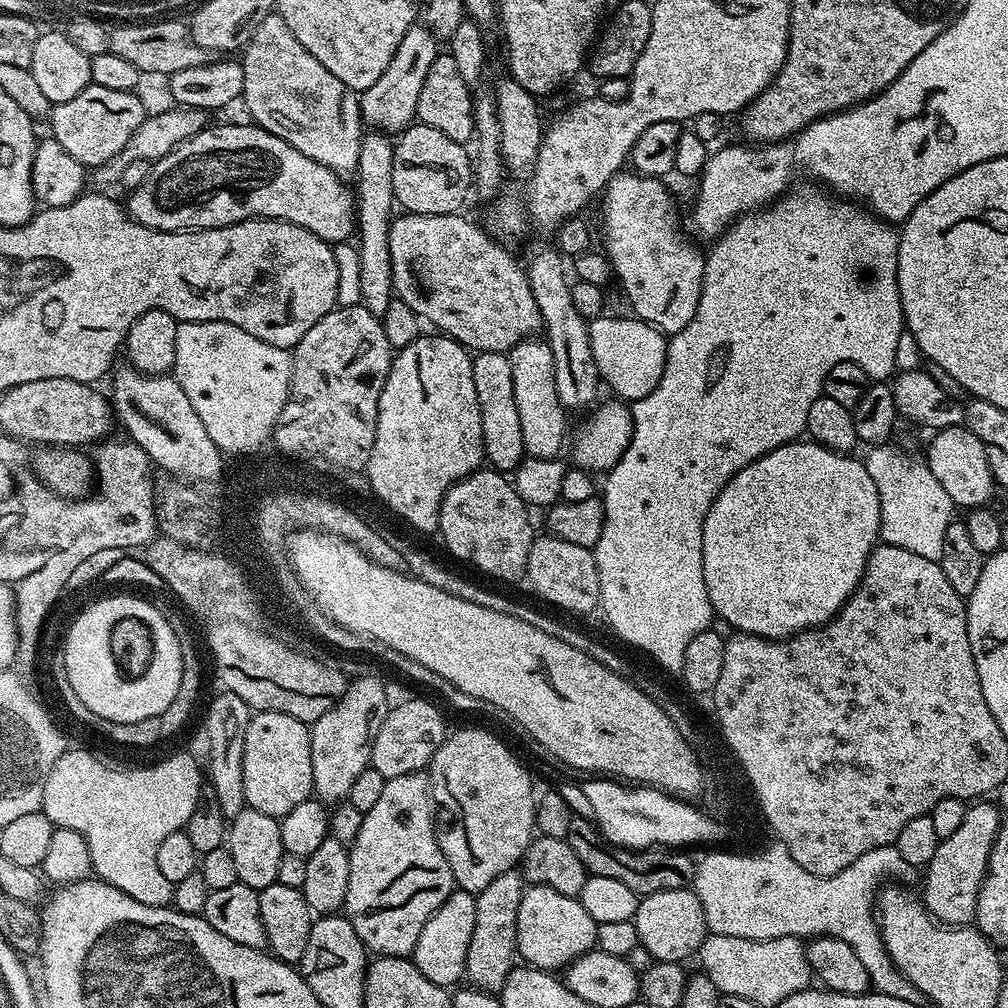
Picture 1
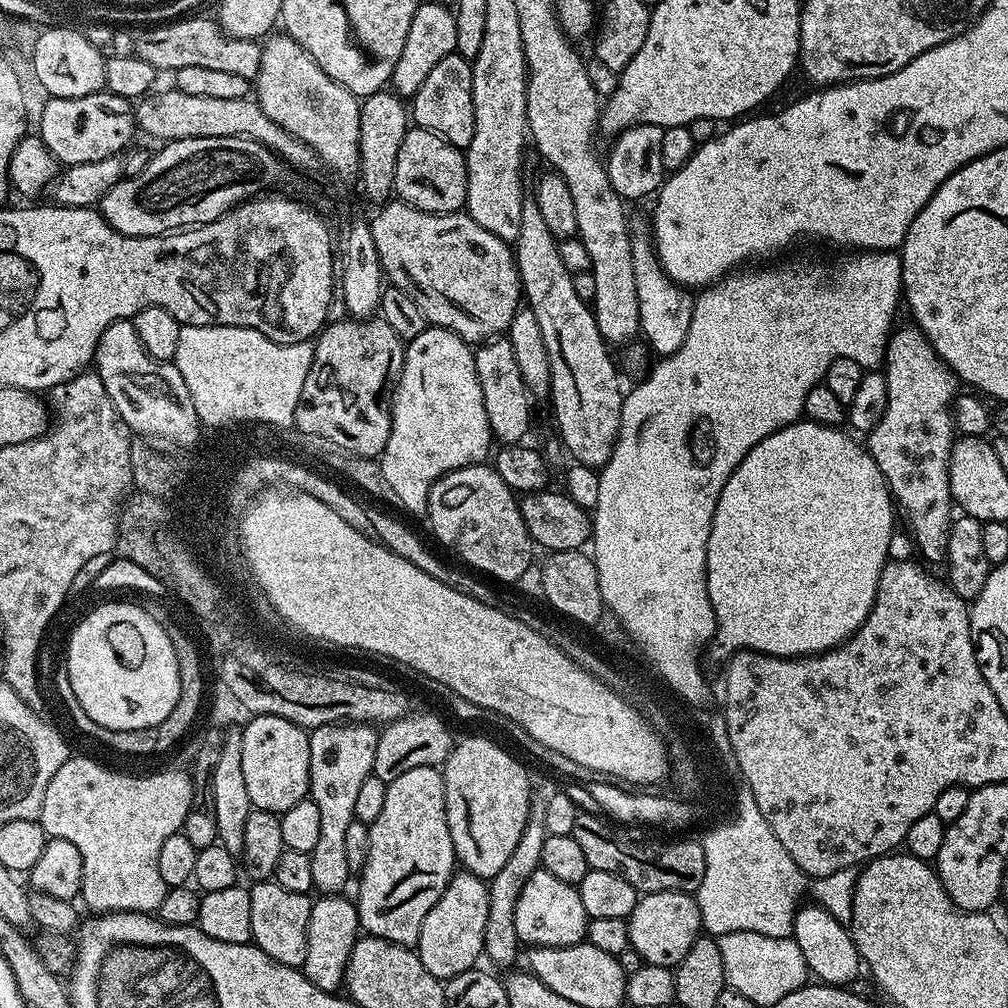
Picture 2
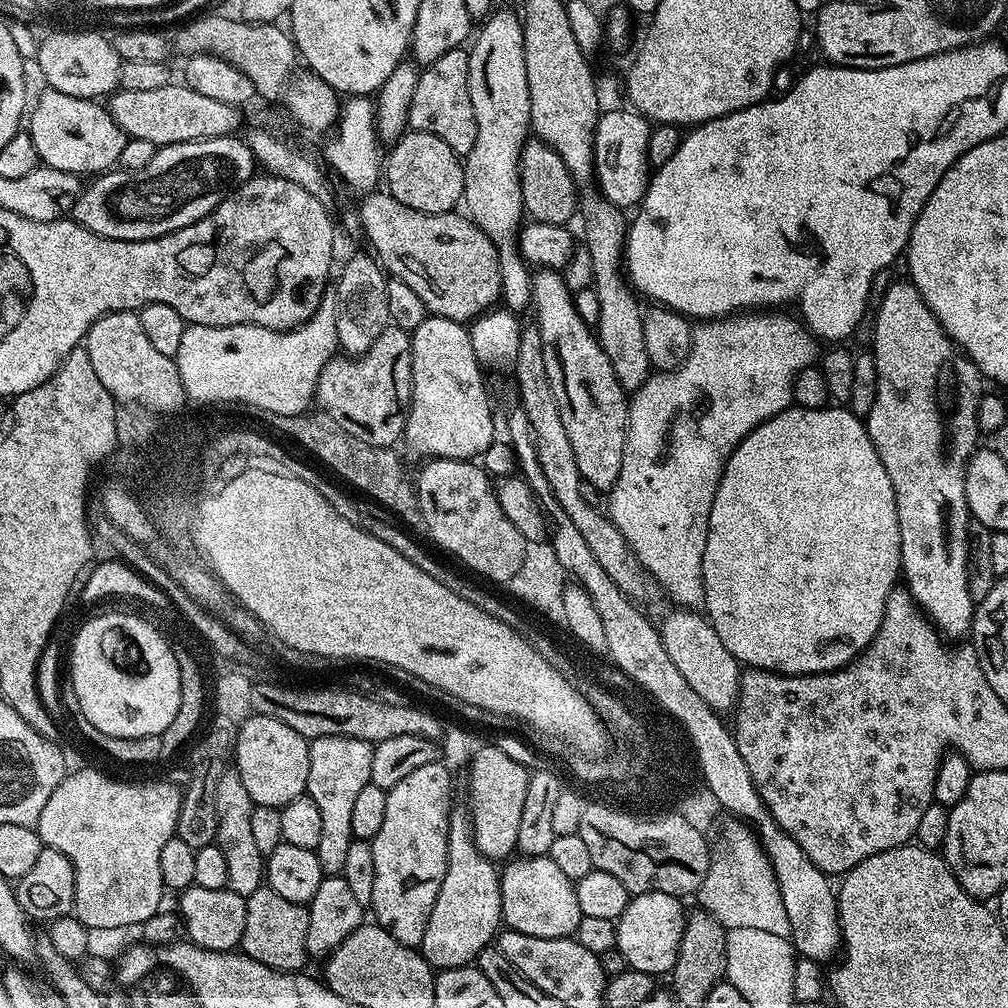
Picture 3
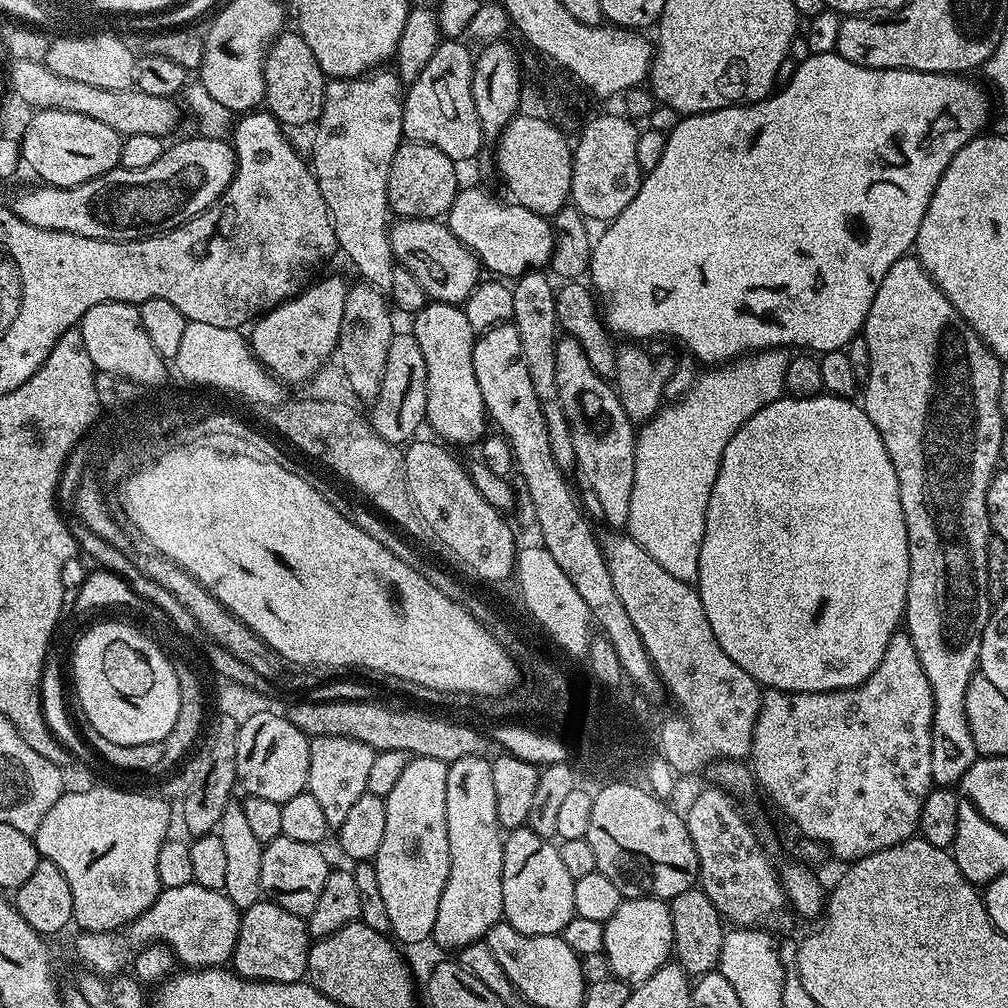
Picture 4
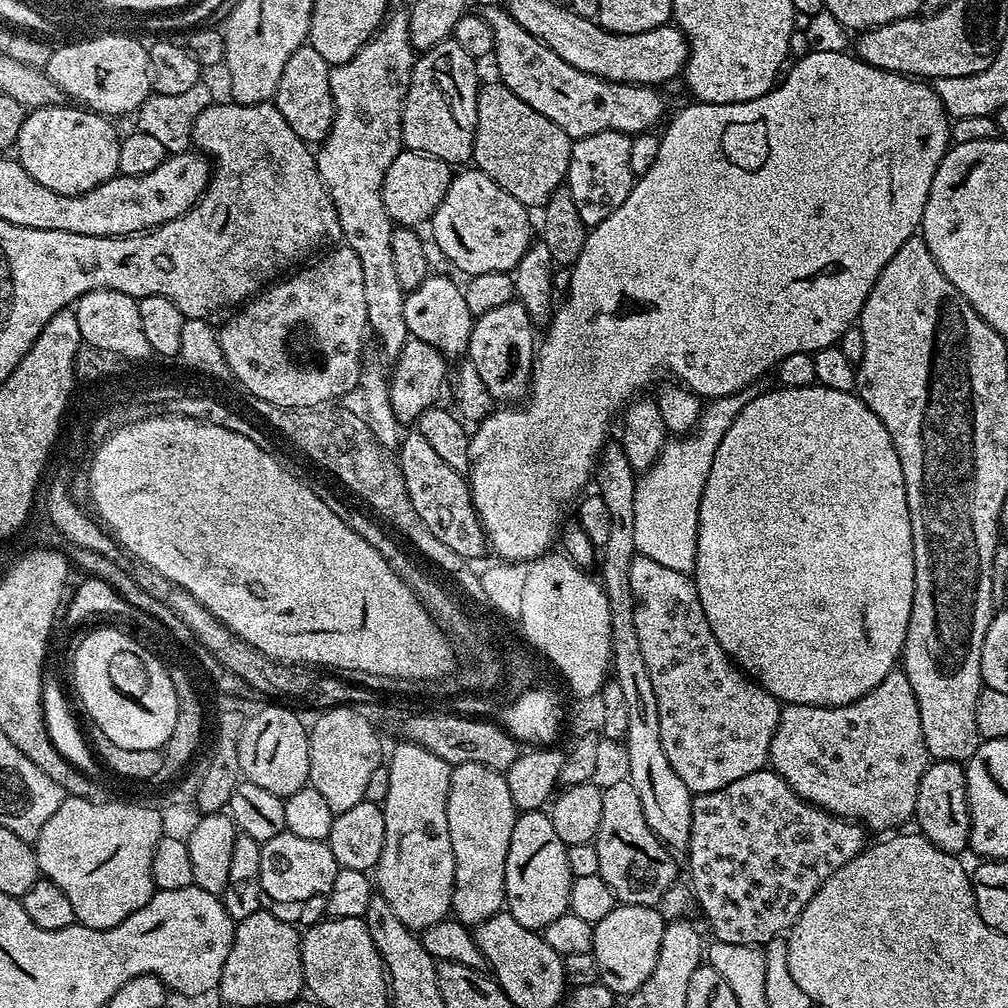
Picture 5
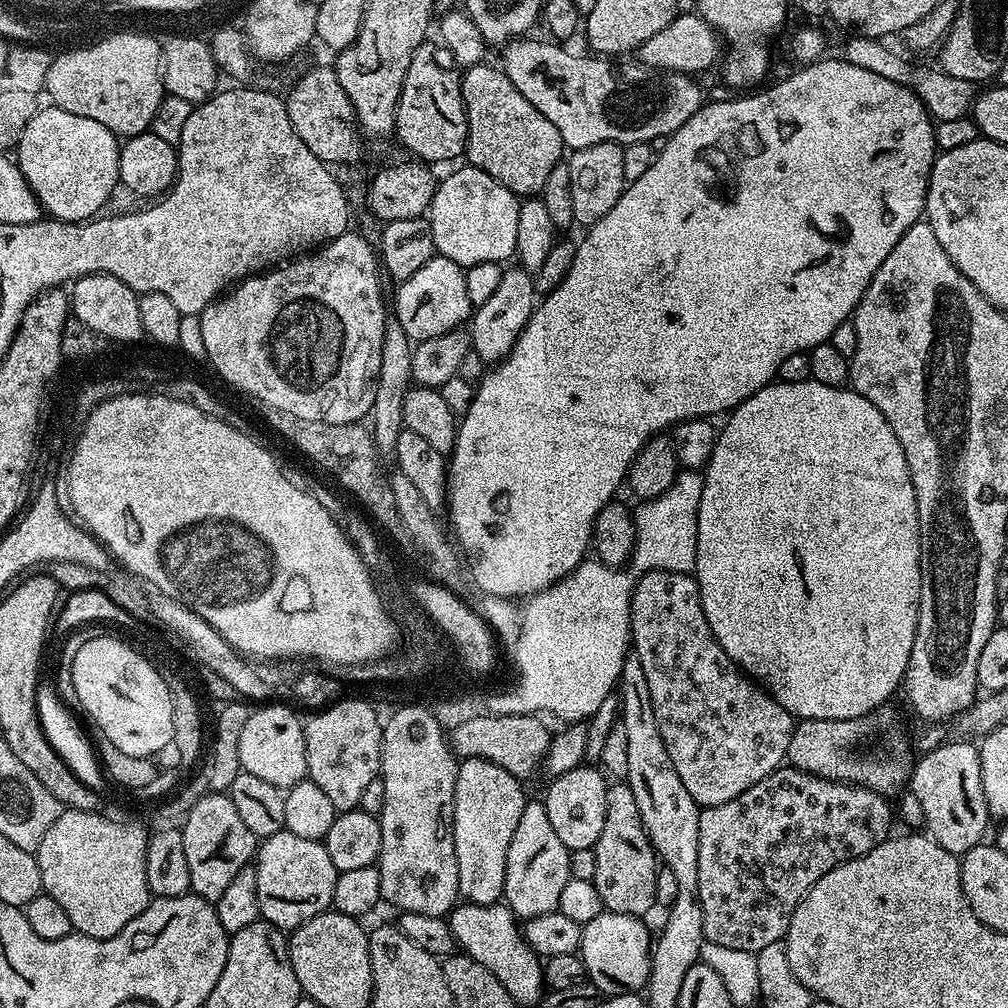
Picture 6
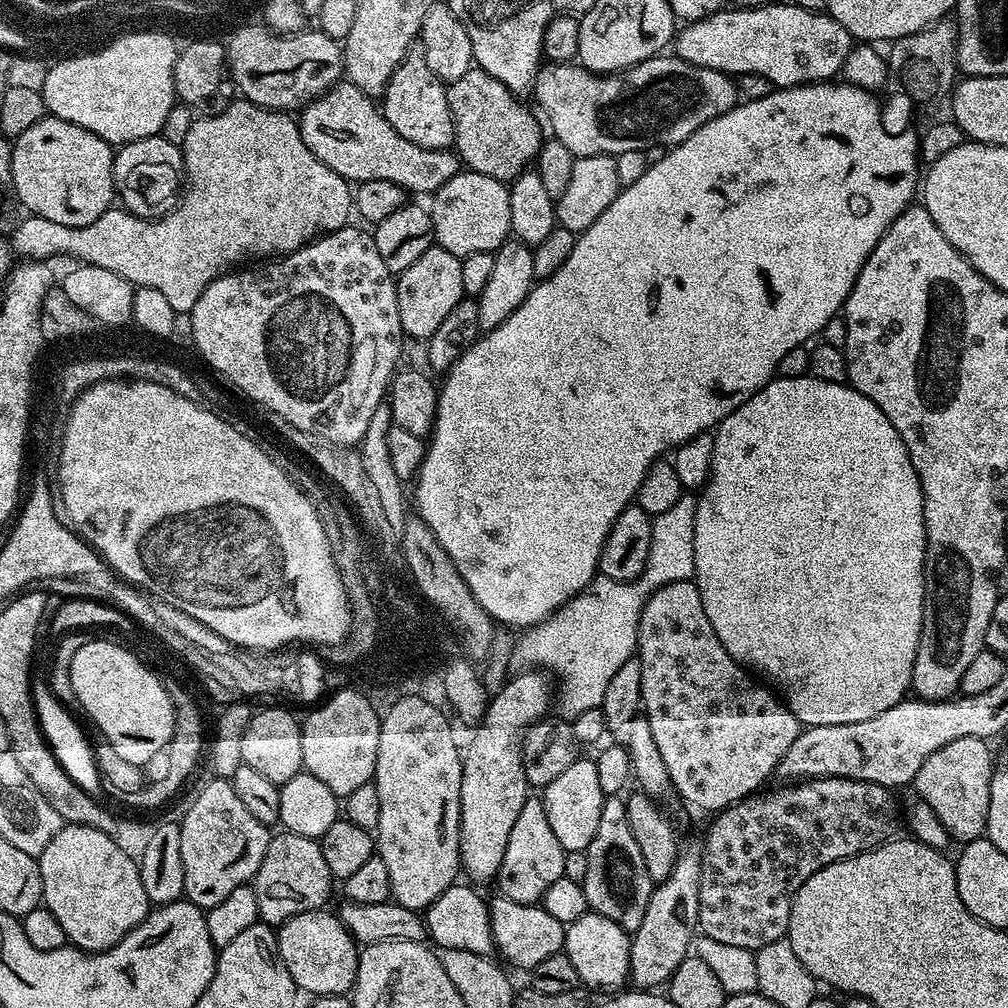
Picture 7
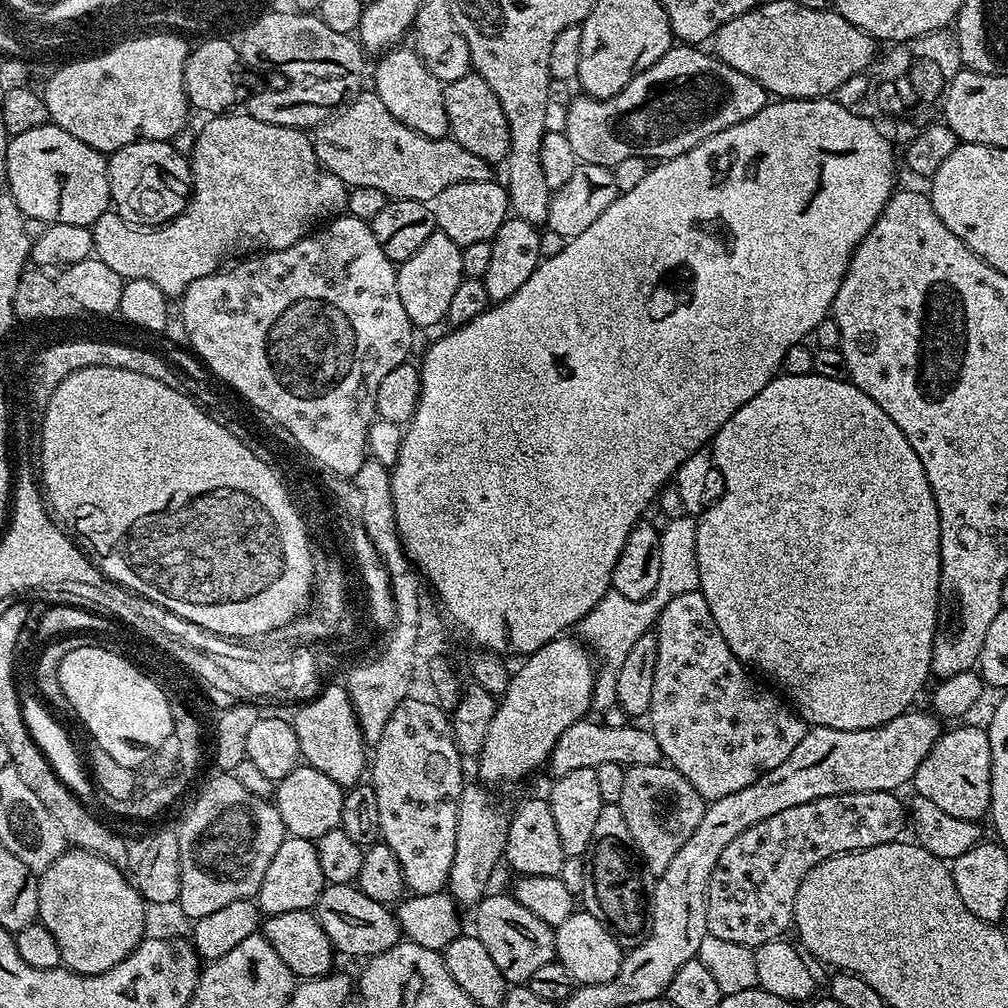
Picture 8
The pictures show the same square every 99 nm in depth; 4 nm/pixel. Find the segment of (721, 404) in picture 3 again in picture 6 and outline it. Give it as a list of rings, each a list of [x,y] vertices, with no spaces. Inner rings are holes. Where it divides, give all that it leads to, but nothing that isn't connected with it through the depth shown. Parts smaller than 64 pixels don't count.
[[[680,470],[676,480],[668,490],[653,500],[643,501],[635,509],[636,518],[636,550],[632,553],[631,567],[637,568],[637,573],[653,572],[654,570],[666,570],[667,572],[686,572],[689,574],[696,571],[696,535],[698,534],[698,506],[702,502],[702,486],[704,477],[696,470]]]

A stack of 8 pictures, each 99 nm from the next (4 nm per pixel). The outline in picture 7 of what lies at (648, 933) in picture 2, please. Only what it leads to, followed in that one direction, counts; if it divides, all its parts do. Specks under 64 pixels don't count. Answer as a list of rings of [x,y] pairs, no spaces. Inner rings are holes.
[[[591,910],[564,930],[563,951],[574,962],[581,985],[597,993],[604,992],[600,994],[619,993],[629,983],[631,945],[630,933],[618,926],[618,922]]]

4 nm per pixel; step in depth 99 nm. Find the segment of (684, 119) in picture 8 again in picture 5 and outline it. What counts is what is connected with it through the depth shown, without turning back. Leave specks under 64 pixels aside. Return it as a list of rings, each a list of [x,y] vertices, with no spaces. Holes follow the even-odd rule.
[[[488,4],[480,14],[497,35],[492,58],[496,60],[499,81],[528,106],[562,127],[567,136],[580,139],[608,129],[635,134],[656,126],[654,124],[664,110],[664,102],[655,87],[612,83],[575,69],[540,39],[523,30],[504,11],[503,5]]]

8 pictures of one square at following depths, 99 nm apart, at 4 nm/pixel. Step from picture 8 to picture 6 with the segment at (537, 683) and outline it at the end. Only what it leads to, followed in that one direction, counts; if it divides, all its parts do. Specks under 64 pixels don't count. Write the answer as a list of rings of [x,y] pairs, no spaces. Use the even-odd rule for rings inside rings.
[[[489,760],[459,761],[454,790],[452,837],[458,858],[460,896],[469,904],[495,904],[503,897],[506,854],[526,803],[522,782]]]

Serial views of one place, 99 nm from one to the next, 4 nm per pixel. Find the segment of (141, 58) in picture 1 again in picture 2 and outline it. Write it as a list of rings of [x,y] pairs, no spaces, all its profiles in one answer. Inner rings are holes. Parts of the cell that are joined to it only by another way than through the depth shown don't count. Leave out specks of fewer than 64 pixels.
[[[198,14],[189,15],[189,20],[177,18],[149,27],[149,32],[141,40],[139,37],[135,41],[135,55],[150,62],[150,66],[161,73],[174,74],[186,66],[202,66],[202,70],[222,70],[225,74],[238,74],[238,78],[255,81],[260,65],[261,45],[255,40],[227,36],[215,19],[203,20],[196,15]]]

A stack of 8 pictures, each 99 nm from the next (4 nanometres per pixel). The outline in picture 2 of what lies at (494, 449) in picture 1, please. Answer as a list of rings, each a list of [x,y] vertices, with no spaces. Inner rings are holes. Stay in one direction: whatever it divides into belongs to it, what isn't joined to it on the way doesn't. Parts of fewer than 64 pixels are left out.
[[[493,338],[479,345],[475,353],[478,382],[482,386],[486,418],[490,422],[492,435],[501,445],[519,445],[532,424],[533,401],[522,382],[522,370],[518,370],[518,361],[514,358],[514,346],[507,338]]]

